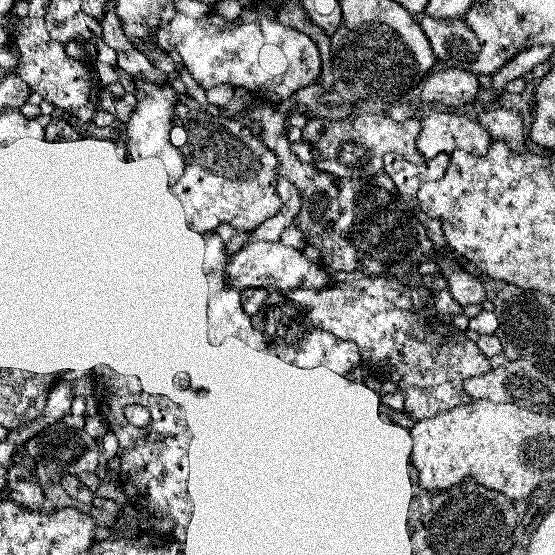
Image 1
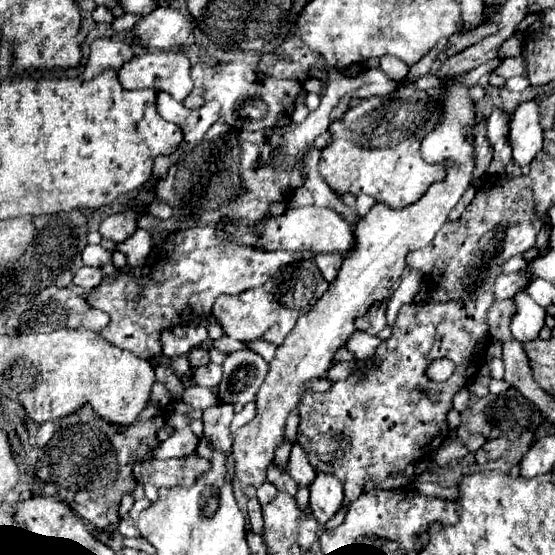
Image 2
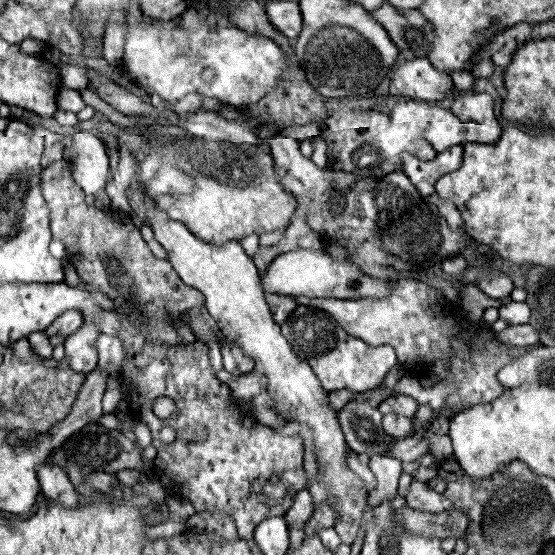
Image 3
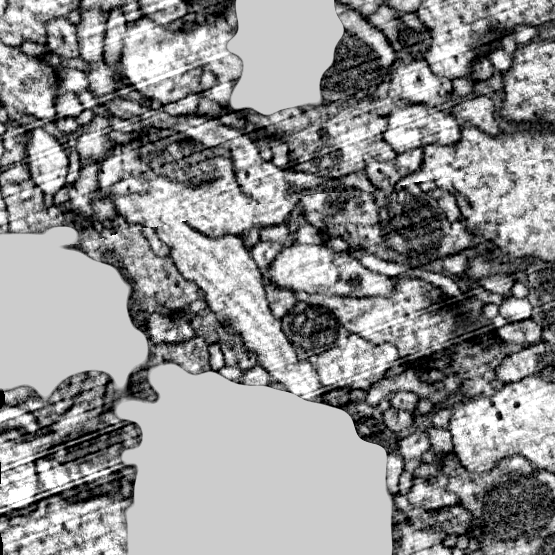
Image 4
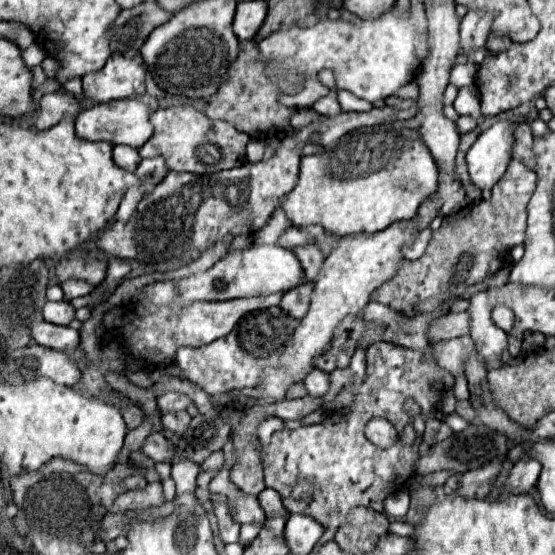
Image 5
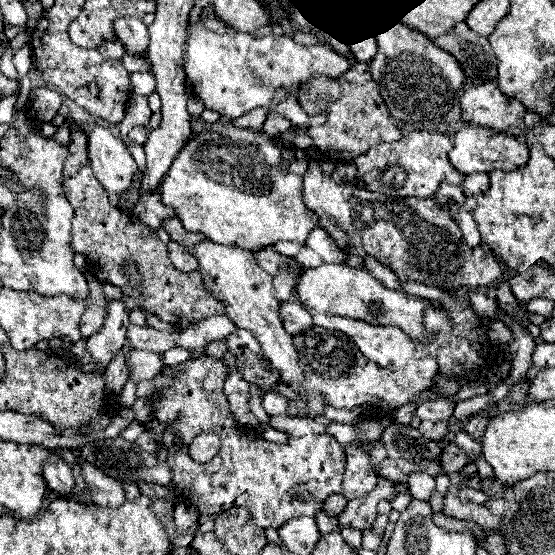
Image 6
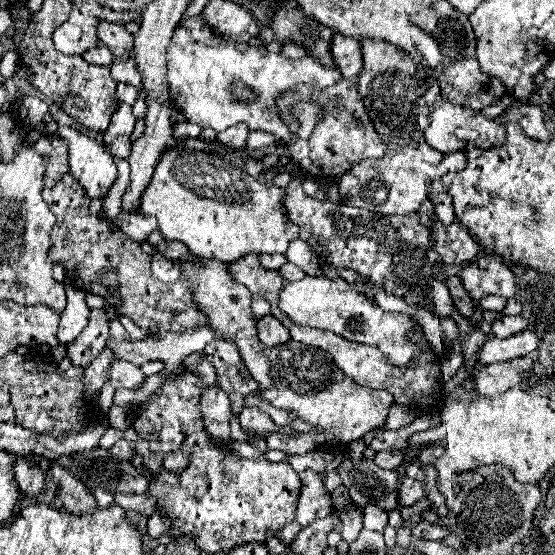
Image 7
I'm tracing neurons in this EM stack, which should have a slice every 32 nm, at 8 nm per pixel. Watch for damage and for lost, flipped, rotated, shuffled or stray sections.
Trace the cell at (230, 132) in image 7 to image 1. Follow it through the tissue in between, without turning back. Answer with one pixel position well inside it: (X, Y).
(217, 96)

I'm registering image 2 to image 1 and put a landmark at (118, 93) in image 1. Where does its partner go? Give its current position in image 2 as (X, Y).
(493, 84)

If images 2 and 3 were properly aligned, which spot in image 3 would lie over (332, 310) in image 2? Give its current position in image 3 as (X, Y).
(275, 354)

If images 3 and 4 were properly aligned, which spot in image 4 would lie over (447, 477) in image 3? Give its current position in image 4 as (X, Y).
(448, 473)

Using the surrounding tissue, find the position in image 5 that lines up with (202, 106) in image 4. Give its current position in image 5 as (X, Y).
(332, 103)

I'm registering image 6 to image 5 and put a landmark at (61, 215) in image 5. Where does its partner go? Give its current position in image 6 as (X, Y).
(537, 247)

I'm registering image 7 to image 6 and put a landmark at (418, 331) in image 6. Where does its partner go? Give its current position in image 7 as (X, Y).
(396, 349)

